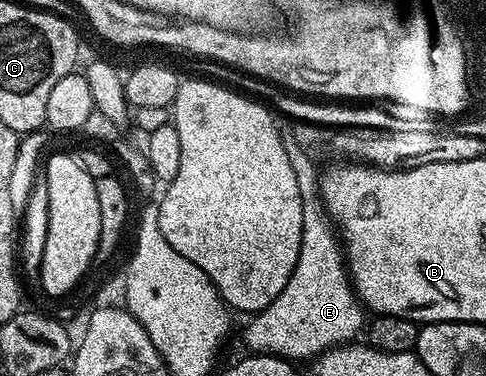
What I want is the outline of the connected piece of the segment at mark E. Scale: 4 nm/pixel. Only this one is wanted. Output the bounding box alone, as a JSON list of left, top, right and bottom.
[245,252,367,360]

